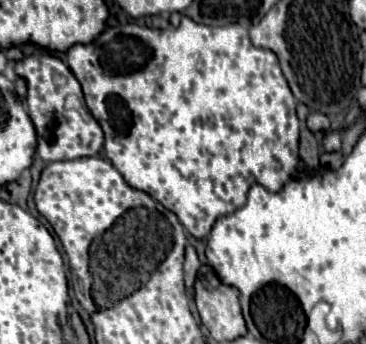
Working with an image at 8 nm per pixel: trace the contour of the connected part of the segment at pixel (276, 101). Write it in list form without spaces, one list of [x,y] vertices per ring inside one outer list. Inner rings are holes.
[[[182,16],[182,22],[178,28],[168,30],[152,30],[148,26],[138,24],[124,24],[124,26],[112,26],[106,28],[94,42],[90,44],[76,44],[68,50],[68,66],[78,78],[84,100],[100,128],[104,130],[104,150],[106,156],[112,160],[116,170],[124,176],[124,180],[146,194],[150,194],[154,200],[164,204],[170,212],[178,216],[182,226],[194,236],[194,238],[206,238],[214,226],[214,222],[220,216],[228,216],[242,208],[246,204],[246,194],[252,184],[260,184],[268,188],[270,192],[278,192],[294,174],[298,164],[298,118],[296,118],[296,100],[288,88],[288,82],[284,80],[284,74],[280,72],[280,64],[274,52],[268,52],[264,48],[256,48],[248,32],[240,24],[228,24],[228,26],[204,26],[196,24],[194,20],[188,20]]]

